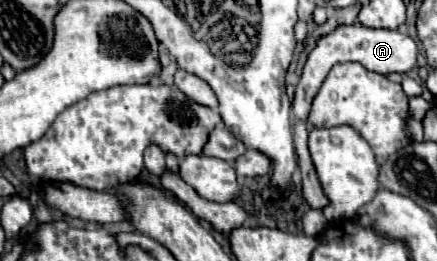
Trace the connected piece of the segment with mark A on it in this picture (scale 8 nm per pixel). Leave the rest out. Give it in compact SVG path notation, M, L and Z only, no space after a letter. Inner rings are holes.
M351 24L351 26L339 26L337 30L333 30L331 34L323 36L315 50L309 54L307 64L303 68L303 76L295 88L295 98L293 98L293 140L295 140L295 152L299 156L299 168L303 174L303 196L307 200L307 204L311 208L325 208L325 204L329 204L329 200L325 200L323 188L319 184L319 178L315 174L311 156L309 156L309 148L307 148L307 116L311 110L311 102L315 98L315 94L319 92L325 76L329 74L329 70L339 64L339 62L359 62L363 64L367 70L377 72L377 74L391 74L391 72L399 72L405 74L409 72L415 64L417 64L417 44L413 42L411 36L397 32L397 30L375 30L375 28L367 28L361 24Z

